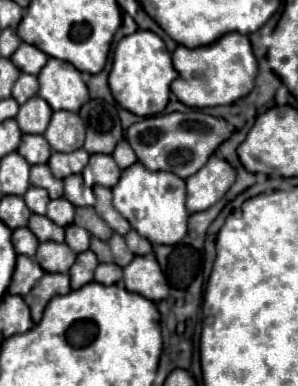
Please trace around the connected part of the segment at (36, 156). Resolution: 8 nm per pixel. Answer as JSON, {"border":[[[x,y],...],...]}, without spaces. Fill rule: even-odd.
{"border":[[[23,135],[17,151],[27,159],[29,165],[47,163],[49,155],[51,155],[51,147],[43,135]]]}

